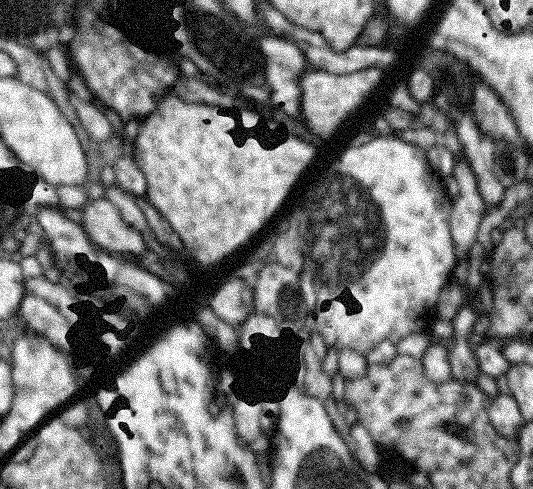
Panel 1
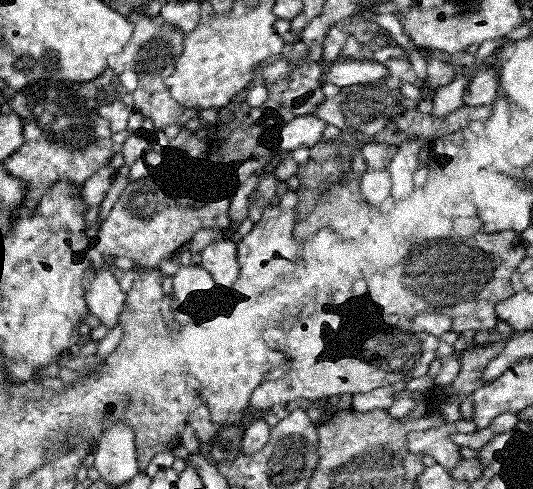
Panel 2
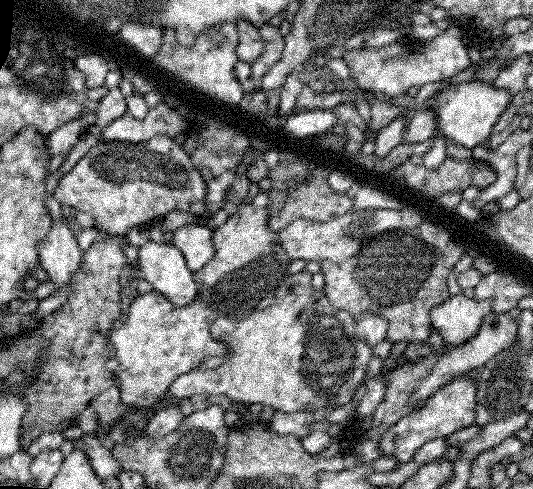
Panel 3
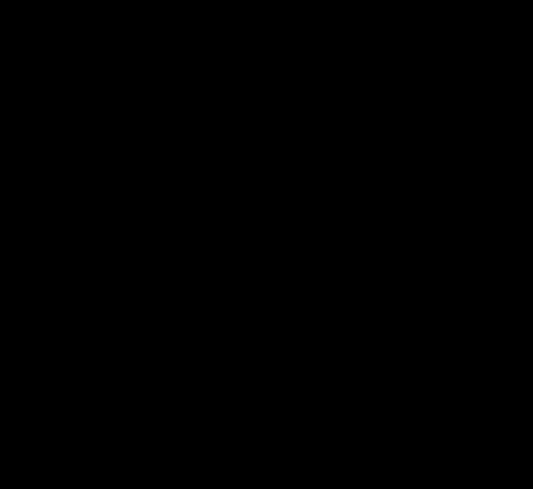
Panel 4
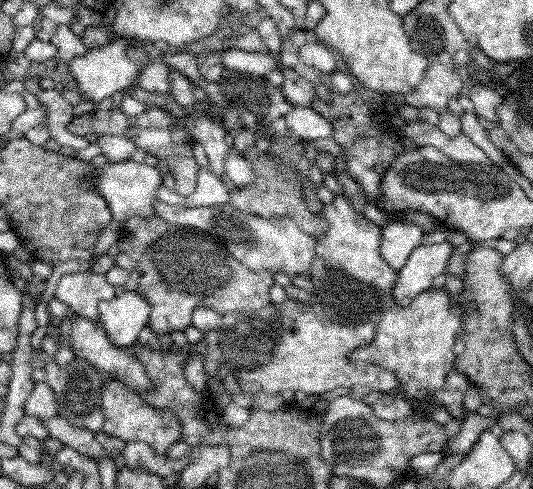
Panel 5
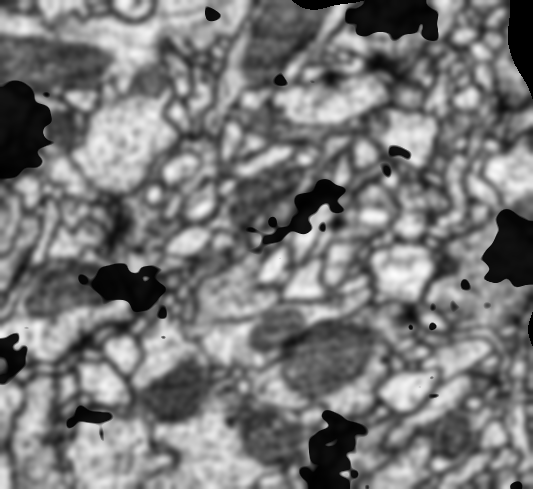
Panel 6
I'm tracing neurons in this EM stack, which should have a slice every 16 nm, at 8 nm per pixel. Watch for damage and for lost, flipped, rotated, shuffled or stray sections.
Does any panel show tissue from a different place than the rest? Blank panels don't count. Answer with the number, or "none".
1

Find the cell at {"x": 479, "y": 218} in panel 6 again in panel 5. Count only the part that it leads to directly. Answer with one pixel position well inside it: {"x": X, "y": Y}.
{"x": 38, "y": 135}

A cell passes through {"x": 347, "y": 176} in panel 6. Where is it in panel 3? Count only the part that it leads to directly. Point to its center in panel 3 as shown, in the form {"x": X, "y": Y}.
{"x": 388, "y": 137}

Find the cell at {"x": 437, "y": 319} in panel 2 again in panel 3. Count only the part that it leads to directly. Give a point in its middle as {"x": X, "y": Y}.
{"x": 376, "y": 330}

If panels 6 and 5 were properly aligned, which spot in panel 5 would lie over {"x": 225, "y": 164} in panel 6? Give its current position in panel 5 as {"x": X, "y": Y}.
{"x": 275, "y": 57}

